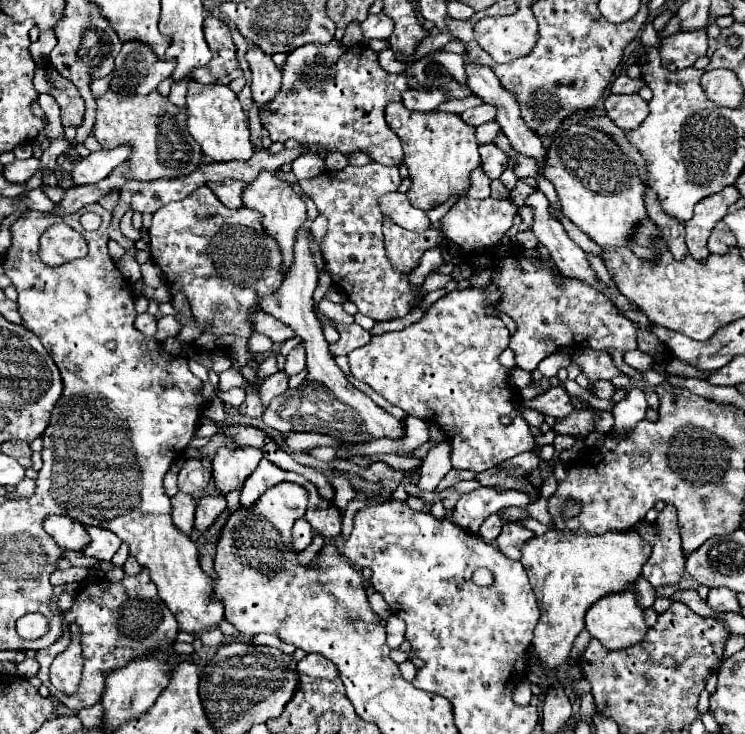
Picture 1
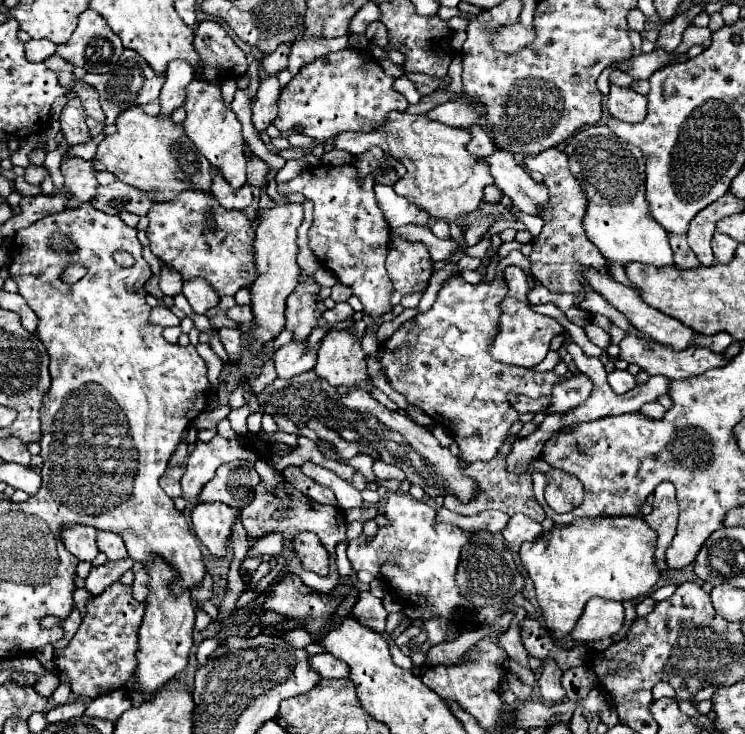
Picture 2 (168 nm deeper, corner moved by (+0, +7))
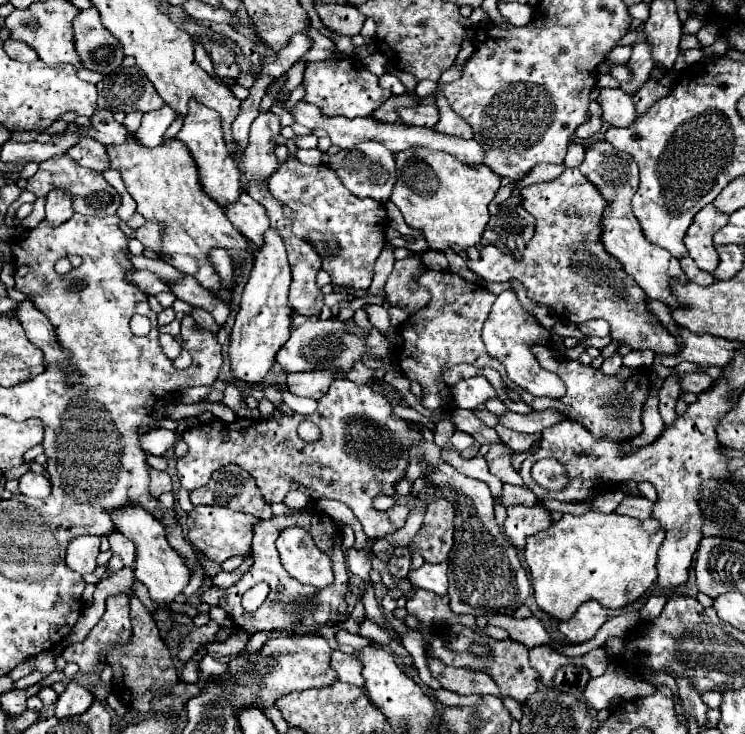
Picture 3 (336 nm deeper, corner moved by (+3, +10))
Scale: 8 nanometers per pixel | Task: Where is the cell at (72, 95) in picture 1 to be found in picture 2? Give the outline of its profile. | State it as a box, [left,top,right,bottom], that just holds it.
[60,99,92,147]

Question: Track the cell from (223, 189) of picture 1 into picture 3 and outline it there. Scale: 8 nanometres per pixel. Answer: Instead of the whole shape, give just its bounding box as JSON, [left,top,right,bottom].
[225,192,269,246]

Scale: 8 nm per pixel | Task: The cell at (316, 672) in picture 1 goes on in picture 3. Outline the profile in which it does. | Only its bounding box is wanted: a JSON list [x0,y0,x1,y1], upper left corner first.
[331,650,363,686]

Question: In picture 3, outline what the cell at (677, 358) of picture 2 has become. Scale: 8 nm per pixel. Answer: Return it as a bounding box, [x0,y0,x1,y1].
[467,168,679,356]

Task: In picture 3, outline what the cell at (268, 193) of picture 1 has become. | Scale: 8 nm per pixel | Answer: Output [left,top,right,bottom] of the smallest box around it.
[229,228,293,384]

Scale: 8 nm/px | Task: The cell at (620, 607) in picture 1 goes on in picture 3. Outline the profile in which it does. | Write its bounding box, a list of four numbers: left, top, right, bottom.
[559,600,609,644]

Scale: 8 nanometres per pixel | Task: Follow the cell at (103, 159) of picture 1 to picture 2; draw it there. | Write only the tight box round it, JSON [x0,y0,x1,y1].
[62,157,96,209]

